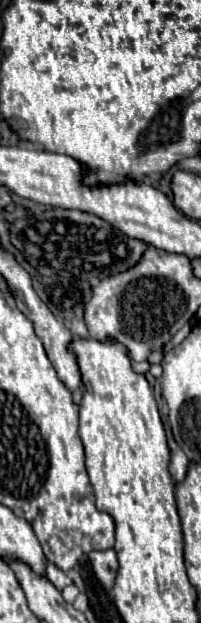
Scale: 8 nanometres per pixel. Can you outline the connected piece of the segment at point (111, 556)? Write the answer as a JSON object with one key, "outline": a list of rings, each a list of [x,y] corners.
{"outline":[[[113,549],[91,551],[89,559],[91,559],[91,565],[93,565],[95,577],[101,581],[101,585],[107,591],[111,591],[115,575],[117,575],[117,553]]]}

